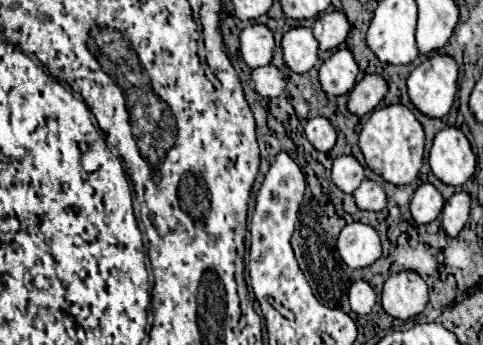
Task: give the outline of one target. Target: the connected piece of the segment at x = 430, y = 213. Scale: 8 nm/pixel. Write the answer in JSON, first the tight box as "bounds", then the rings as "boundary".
{"bounds":[410,183,444,223],"boundary":[[[422,183],[410,203],[410,211],[416,223],[432,223],[444,207],[444,197],[432,183]]]}

